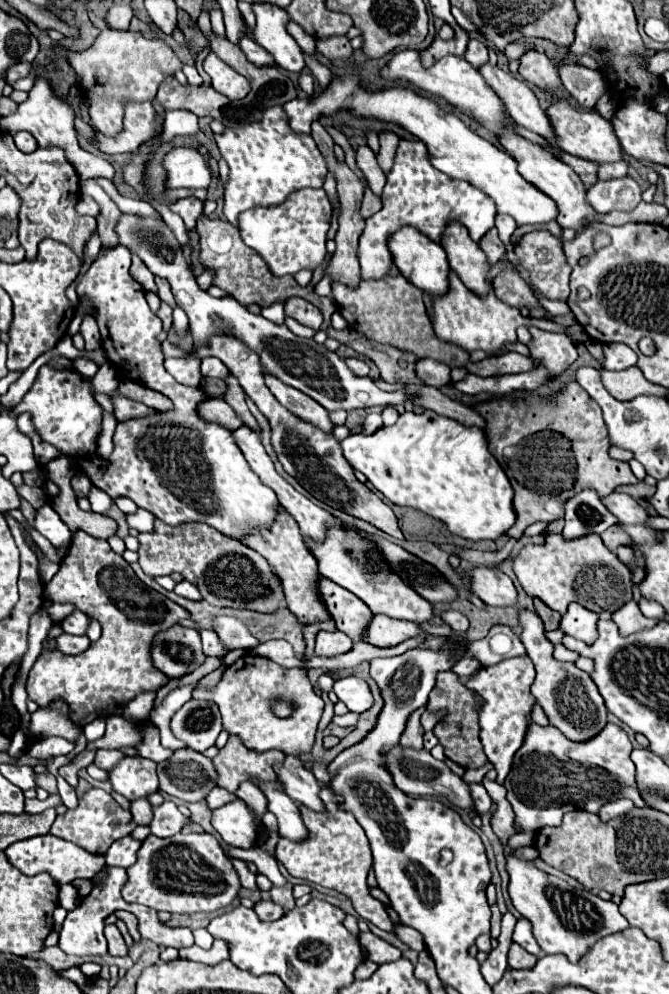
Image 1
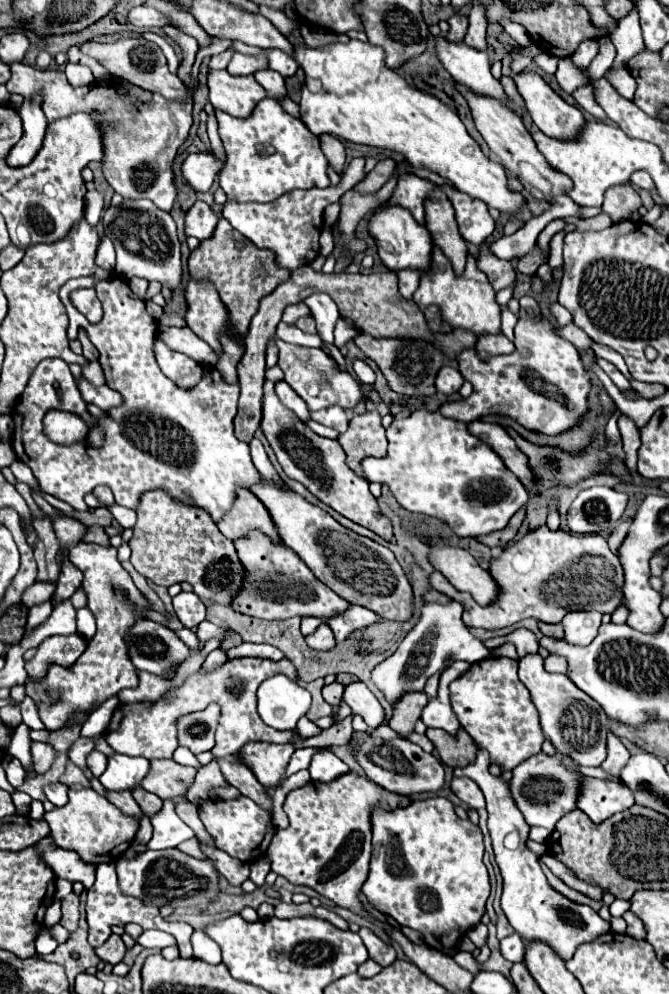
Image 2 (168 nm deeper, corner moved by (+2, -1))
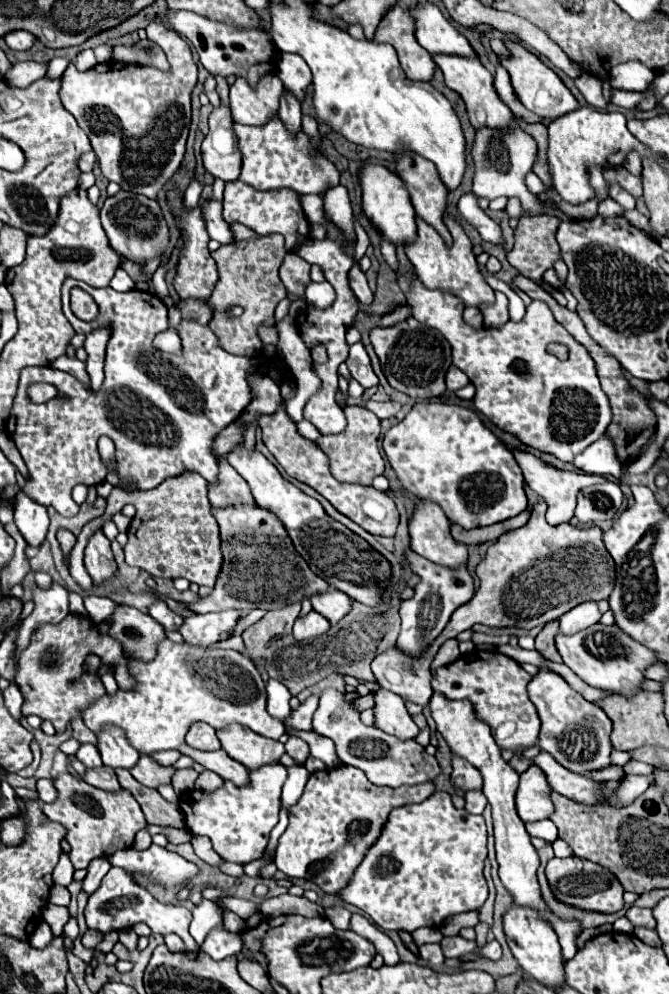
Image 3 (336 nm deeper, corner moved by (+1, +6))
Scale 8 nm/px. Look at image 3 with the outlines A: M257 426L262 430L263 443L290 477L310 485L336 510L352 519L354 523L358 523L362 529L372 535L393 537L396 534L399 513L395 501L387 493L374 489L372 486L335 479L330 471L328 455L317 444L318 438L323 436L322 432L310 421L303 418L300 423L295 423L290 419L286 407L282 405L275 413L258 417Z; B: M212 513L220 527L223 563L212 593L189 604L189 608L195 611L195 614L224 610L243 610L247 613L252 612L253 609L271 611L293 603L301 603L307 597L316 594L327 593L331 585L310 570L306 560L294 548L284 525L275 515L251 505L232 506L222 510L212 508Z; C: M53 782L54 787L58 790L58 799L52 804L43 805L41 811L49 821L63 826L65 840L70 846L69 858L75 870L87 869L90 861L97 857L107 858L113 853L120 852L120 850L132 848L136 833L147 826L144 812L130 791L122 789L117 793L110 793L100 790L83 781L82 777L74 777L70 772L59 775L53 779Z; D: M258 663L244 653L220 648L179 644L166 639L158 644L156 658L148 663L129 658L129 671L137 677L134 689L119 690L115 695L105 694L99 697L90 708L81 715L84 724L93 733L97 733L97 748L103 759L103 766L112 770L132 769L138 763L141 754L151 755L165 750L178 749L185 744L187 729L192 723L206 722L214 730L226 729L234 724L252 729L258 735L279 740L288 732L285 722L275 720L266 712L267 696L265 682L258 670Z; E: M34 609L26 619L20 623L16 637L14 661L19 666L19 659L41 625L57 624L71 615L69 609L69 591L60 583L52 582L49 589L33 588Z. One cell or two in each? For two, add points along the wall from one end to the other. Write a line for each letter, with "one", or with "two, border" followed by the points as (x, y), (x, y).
A: two, border (297, 423), (296, 429), (303, 436), (316, 442)
B: one
C: one
D: two, border (97, 734), (107, 725), (118, 727), (125, 736), (125, 739), (140, 754)
E: one

